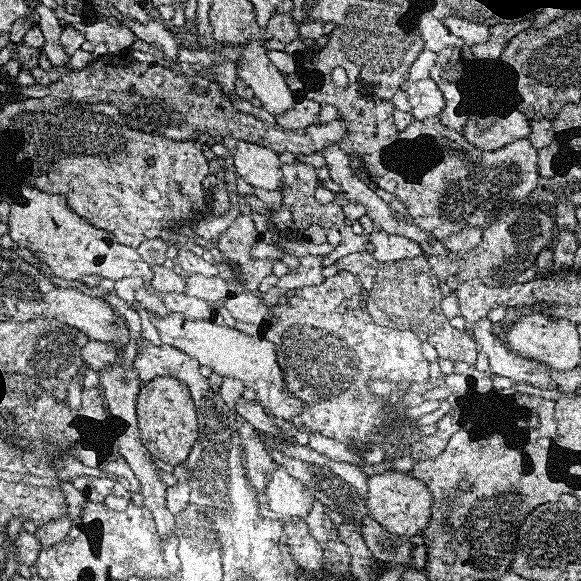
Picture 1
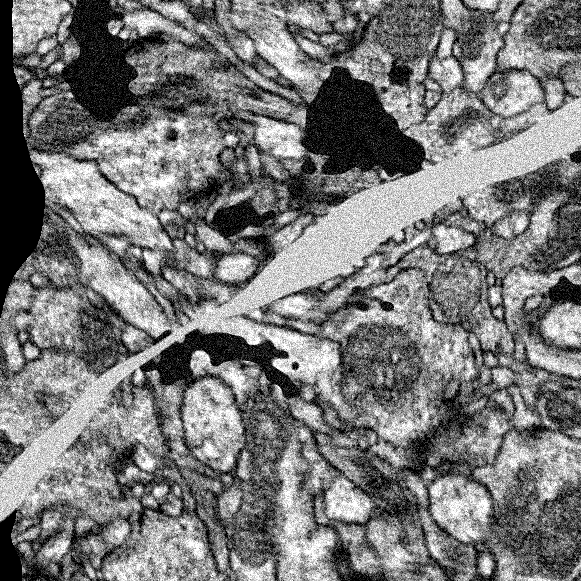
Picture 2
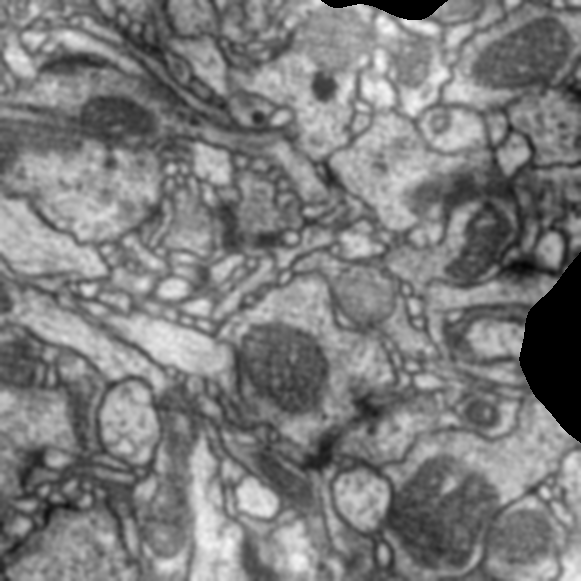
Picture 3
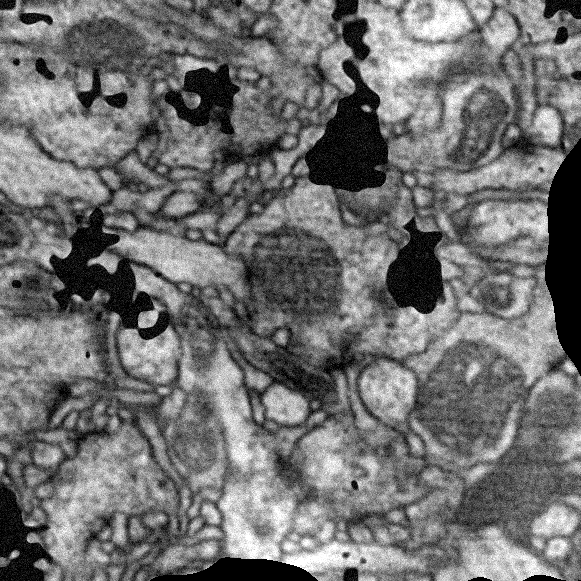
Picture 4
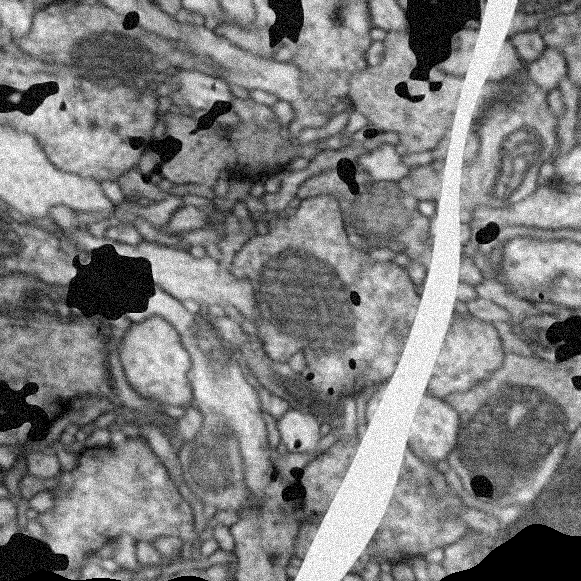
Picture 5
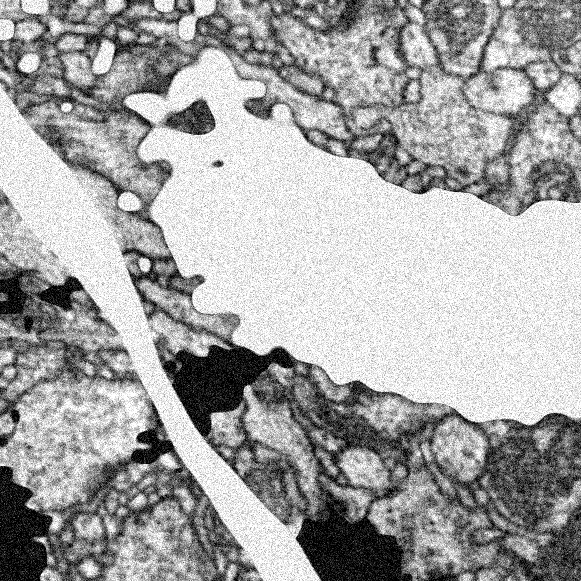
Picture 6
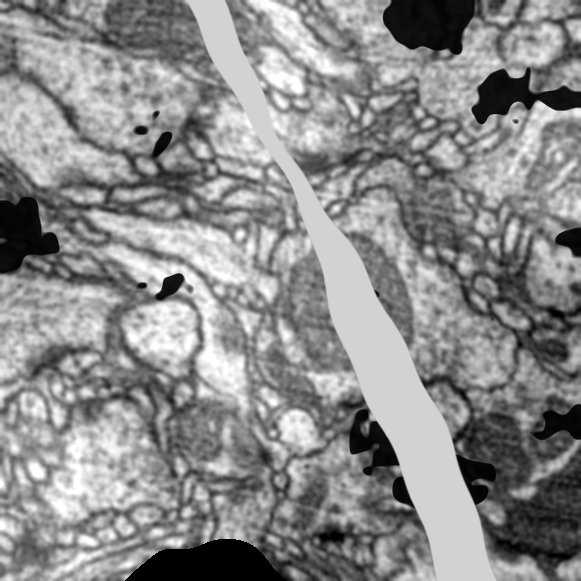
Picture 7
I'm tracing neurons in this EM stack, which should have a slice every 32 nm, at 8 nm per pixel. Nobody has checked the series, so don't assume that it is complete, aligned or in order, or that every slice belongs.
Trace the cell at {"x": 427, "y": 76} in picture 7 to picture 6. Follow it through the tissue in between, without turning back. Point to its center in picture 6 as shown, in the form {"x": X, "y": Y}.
{"x": 445, "y": 131}

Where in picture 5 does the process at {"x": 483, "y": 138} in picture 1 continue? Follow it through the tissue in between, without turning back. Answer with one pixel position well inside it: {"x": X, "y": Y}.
{"x": 465, "y": 52}

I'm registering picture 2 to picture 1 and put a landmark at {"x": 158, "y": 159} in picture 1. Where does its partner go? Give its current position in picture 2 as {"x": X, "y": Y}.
{"x": 179, "y": 132}

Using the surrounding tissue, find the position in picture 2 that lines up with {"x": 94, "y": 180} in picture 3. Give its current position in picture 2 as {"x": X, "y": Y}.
{"x": 156, "y": 149}

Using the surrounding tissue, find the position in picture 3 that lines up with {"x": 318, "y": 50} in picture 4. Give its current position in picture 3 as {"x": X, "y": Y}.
{"x": 329, "y": 150}

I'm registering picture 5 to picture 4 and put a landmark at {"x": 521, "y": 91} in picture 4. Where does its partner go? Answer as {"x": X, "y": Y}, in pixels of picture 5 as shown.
{"x": 561, "y": 131}

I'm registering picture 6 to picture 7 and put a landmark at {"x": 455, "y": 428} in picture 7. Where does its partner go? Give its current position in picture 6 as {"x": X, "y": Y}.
{"x": 476, "y": 462}

